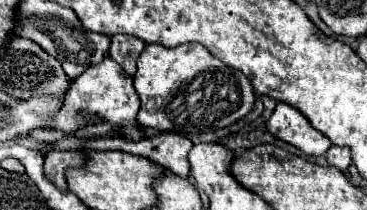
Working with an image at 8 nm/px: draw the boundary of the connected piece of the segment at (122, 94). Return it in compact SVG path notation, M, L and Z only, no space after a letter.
M106 59L98 65L92 65L90 69L86 69L80 77L76 77L64 97L64 105L62 109L52 117L52 129L70 133L70 131L78 131L84 129L88 125L88 119L100 119L102 123L112 123L118 125L124 139L126 141L142 141L146 139L140 123L136 121L140 109L140 97L132 85L132 77L126 75L126 71L114 61L114 59Z

